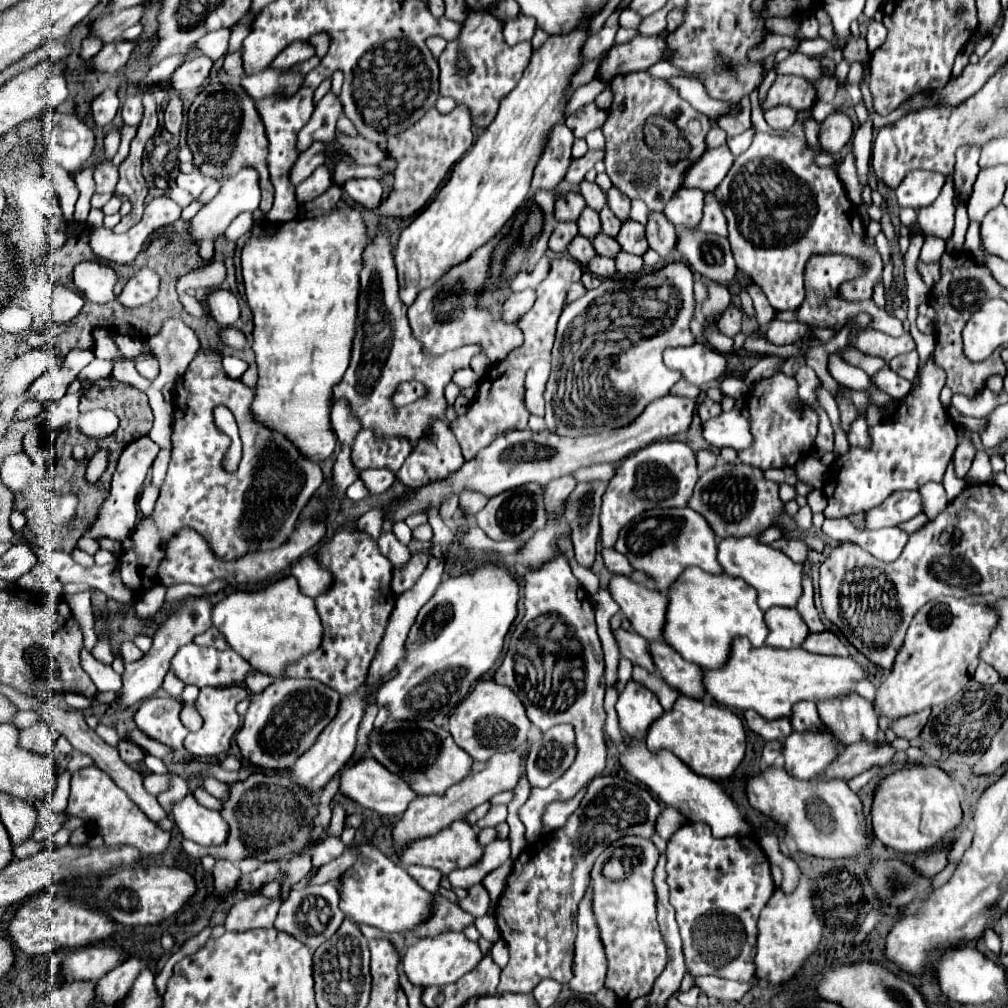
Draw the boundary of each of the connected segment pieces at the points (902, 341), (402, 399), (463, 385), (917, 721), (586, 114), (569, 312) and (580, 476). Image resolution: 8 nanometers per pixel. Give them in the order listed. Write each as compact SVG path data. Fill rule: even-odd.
M865 331L857 339L857 349L867 353L867 355L879 355L885 361L891 361L897 355L909 353L915 349L913 337L911 335L901 335L901 337L889 337L885 333L875 333L875 331Z
M397 385L391 399L393 399L395 407L405 407L405 405L417 401L423 393L425 393L425 389L421 385Z
M461 369L453 375L453 383L459 385L459 389L469 389L469 387L475 387L479 383L479 377L475 375L473 369Z
M923 709L915 715L909 715L909 717L899 717L897 721L891 721L891 731L897 735L897 737L905 737L905 739L917 739L921 729L925 727L927 719L931 715L931 709Z
M589 103L567 117L565 125L575 133L575 137L585 137L591 129L603 127L605 117L609 117L609 109L597 109L597 105Z
M681 261L667 263L647 275L607 277L597 289L591 289L581 299L567 303L559 317L557 337L551 353L553 373L545 389L547 429L553 429L553 433L561 433L567 437L601 433L601 429L629 425L633 417L639 417L643 413L645 405L659 397L665 397L671 387L681 379L681 375L665 367L663 351L667 347L689 347L695 343L695 335L689 329L695 305L697 303L693 297L693 273L691 267Z
M591 465L585 469L577 469L577 473L571 473L575 481L609 481L615 475L613 465Z

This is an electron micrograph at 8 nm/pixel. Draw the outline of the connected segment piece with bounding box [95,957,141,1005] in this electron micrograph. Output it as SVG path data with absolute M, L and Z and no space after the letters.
M131 957L123 965L115 967L105 977L101 977L95 983L97 1001L101 1001L103 1005L107 1005L107 1003L115 1005L119 999L123 999L127 995L127 991L131 989L133 981L137 979L139 969L141 969L141 959L139 957Z

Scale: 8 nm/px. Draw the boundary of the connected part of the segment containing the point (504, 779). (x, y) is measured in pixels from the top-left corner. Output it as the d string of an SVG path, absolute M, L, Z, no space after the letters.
M521 751L495 753L487 763L473 763L471 773L463 781L453 785L453 789L449 789L449 793L443 793L441 797L437 797L437 795L415 797L409 803L409 809L403 813L403 817L393 827L395 847L401 847L401 845L415 841L419 837L429 837L429 835L441 831L443 827L451 825L453 821L463 819L475 805L485 803L487 799L491 799L493 795L497 795L501 791L509 791L517 783L517 779L521 777L523 757L525 757L525 753L521 753Z

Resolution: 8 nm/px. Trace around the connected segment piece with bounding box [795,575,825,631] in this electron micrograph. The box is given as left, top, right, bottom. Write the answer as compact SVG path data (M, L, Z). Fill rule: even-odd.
M807 575L803 577L803 595L801 595L801 601L797 601L795 609L801 613L803 621L809 625L811 631L823 631L825 629L825 625L821 623L819 613L813 605L813 585L811 585L811 579Z

